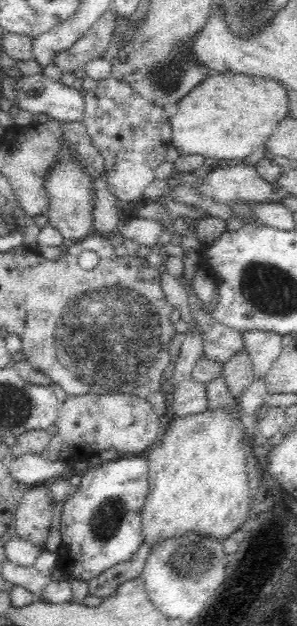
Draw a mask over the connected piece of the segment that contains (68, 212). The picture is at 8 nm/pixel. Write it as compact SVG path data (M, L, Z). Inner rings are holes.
M63 151L52 164L44 185L49 197L49 204L44 213L49 225L56 228L64 238L79 241L93 234L93 179L83 169L83 165L71 159L69 151Z

